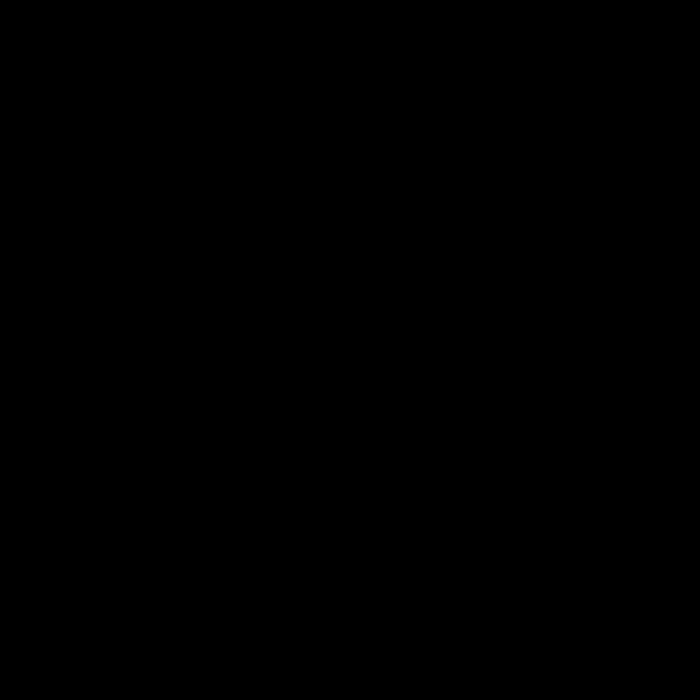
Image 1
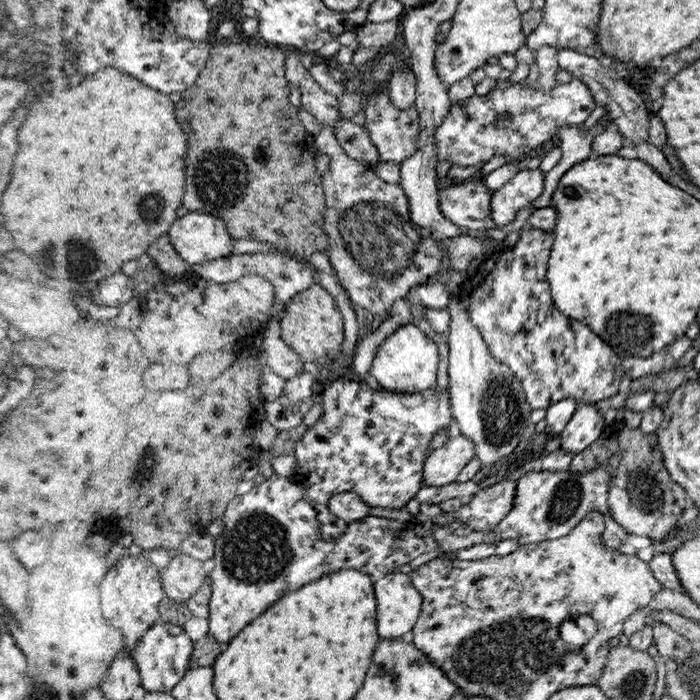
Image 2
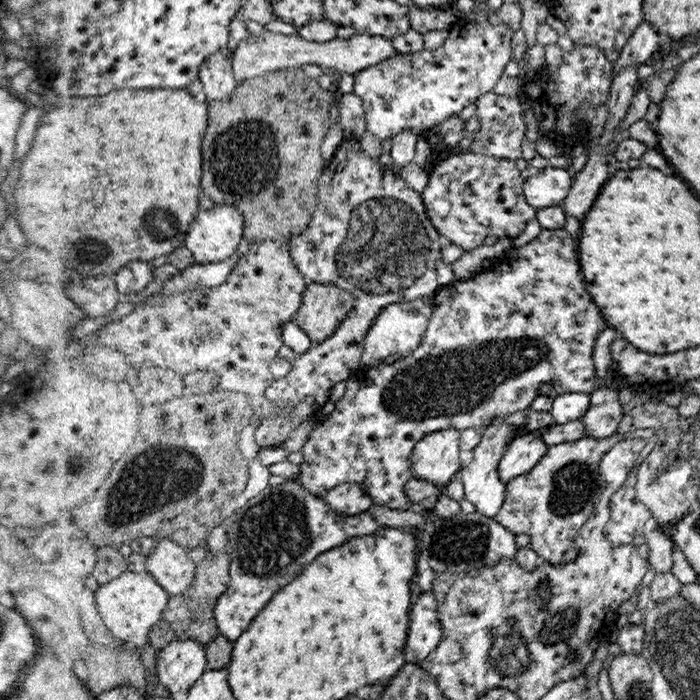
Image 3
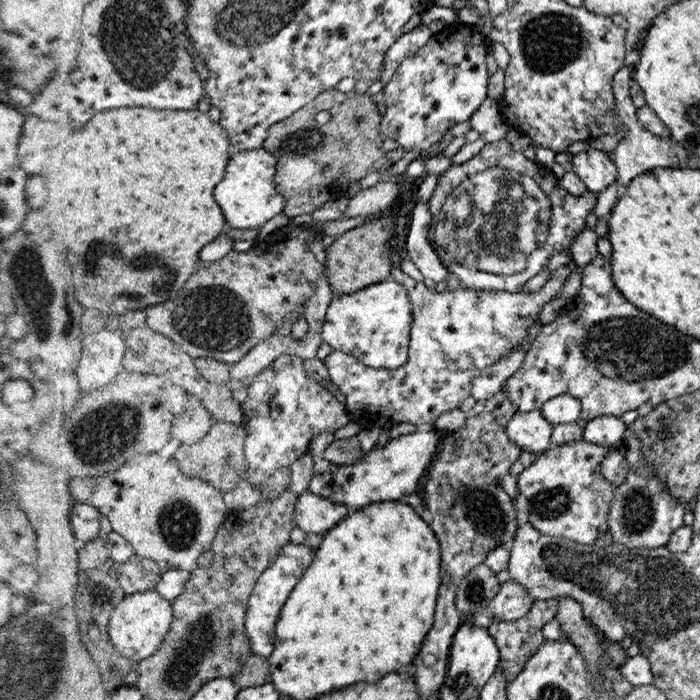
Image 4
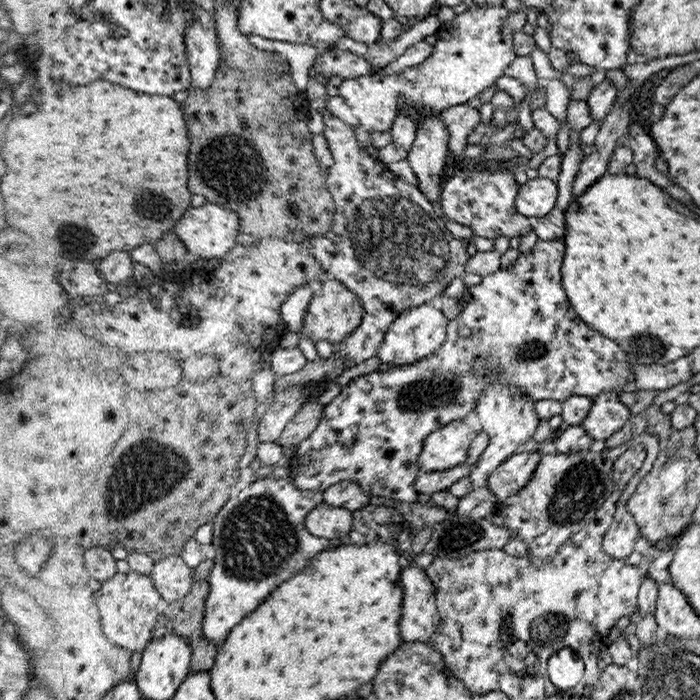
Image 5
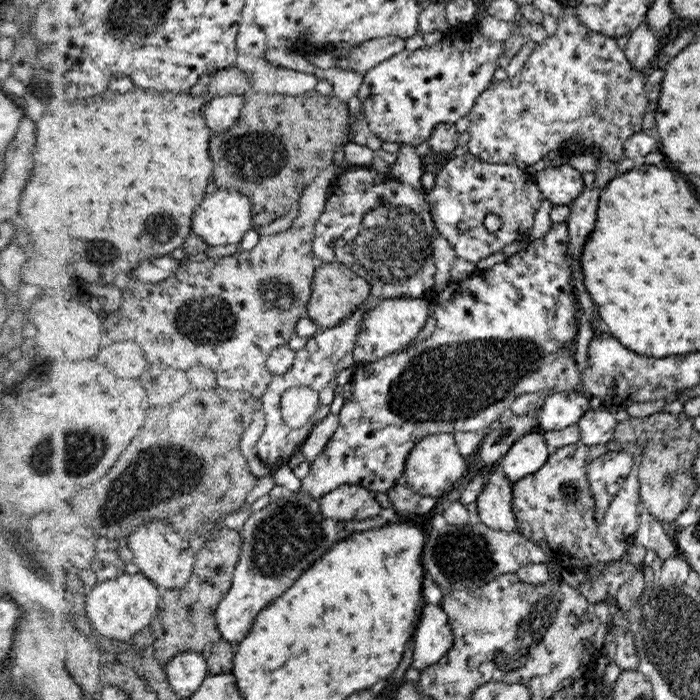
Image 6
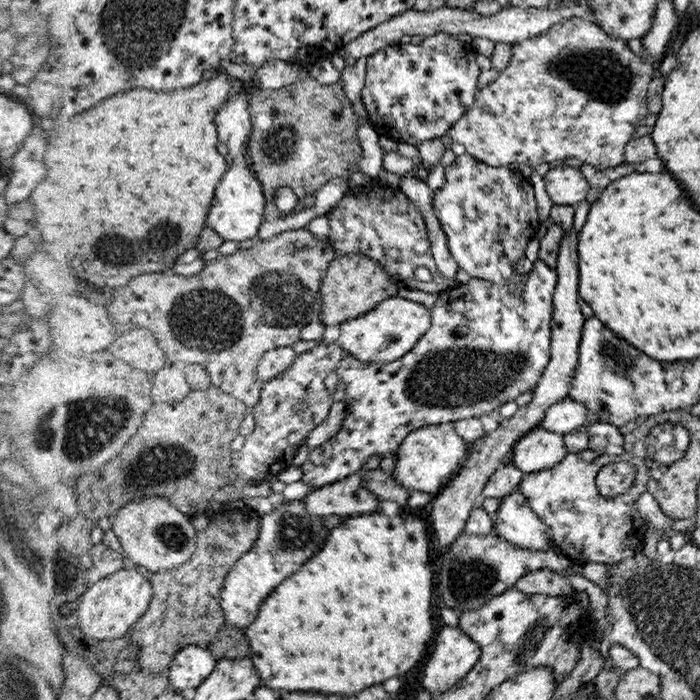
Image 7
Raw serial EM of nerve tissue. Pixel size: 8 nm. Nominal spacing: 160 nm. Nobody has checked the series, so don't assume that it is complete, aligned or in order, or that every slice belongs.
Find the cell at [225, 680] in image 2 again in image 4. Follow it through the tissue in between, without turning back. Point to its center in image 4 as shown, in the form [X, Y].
[365, 610]

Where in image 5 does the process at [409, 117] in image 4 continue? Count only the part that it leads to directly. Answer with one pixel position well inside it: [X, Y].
[472, 50]

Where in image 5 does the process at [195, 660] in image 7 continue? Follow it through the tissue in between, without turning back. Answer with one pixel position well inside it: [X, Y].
[167, 664]

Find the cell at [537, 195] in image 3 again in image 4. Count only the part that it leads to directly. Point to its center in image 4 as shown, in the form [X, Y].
[594, 167]

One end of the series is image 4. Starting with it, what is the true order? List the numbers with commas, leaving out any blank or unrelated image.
4, 7, 6, 3, 5, 2

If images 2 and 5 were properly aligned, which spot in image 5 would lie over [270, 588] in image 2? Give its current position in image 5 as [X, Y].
[262, 583]

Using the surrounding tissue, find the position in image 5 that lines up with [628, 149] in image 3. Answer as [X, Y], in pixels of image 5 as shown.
[627, 156]

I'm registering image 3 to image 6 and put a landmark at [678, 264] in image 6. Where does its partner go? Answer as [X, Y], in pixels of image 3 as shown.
[684, 261]

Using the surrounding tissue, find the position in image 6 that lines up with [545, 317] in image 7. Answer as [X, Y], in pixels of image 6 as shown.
[549, 313]

